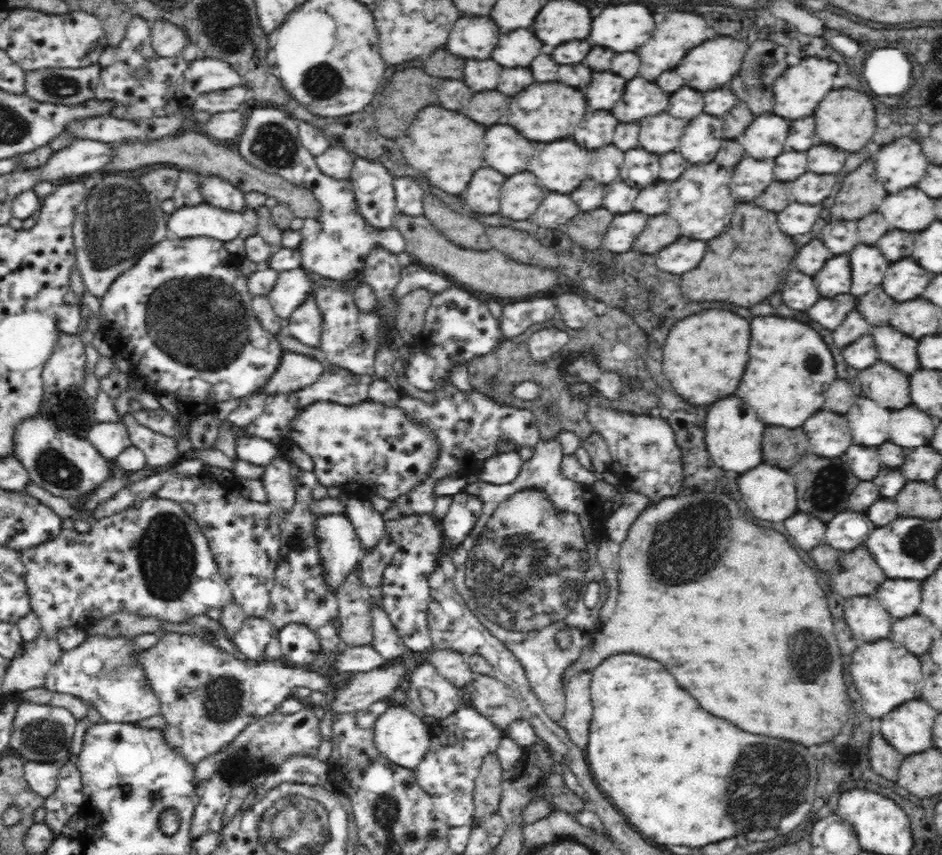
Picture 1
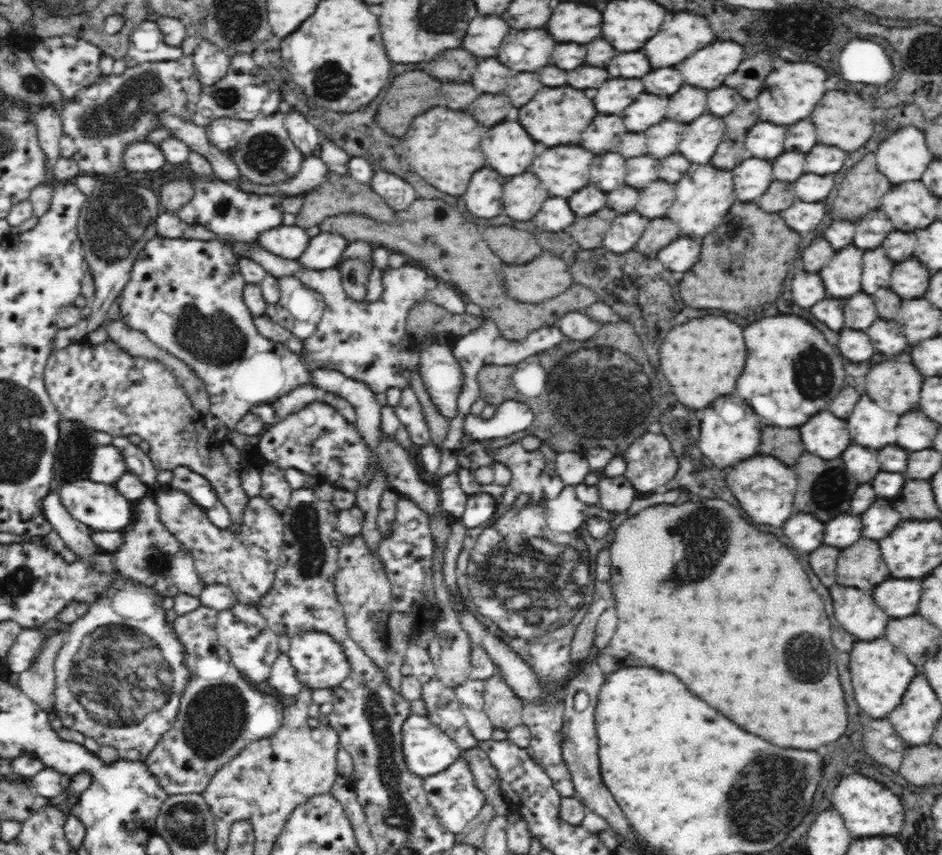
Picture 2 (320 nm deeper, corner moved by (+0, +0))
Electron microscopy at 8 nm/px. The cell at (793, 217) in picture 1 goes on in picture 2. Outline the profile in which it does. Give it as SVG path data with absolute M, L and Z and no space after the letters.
M796 202L780 214L786 220L786 224L796 232L812 232L822 222L826 208L822 202Z

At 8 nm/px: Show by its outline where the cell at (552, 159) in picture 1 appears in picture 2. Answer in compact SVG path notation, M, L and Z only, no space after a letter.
M556 146L544 150L528 168L546 186L550 196L570 198L590 178L594 154L580 146Z

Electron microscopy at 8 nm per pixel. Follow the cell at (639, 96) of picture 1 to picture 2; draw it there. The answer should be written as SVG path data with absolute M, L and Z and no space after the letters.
M640 94L634 104L630 104L620 116L628 128L628 132L644 132L648 126L654 126L668 112L668 96Z

